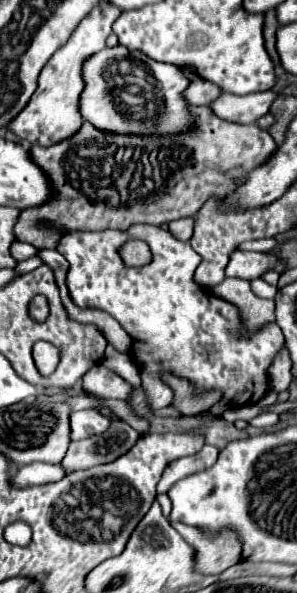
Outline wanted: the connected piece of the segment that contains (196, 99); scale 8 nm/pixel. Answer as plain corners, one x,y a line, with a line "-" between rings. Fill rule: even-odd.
198,78
198,80
192,80
192,84
188,86
188,90
184,92
186,100
192,104
192,106
210,106
214,98
218,98
218,94
222,94
222,88
216,86
214,82
208,82
204,78

